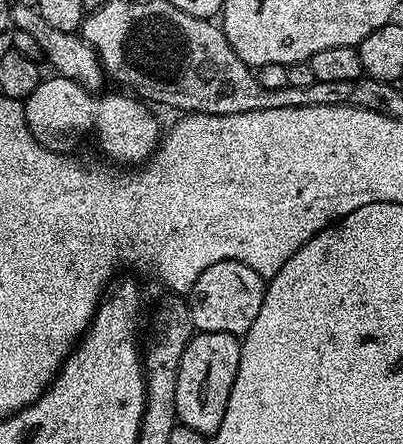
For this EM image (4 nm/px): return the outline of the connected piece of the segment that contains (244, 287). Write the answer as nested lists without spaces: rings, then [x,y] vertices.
[[[237,260],[218,262],[210,266],[194,282],[190,293],[190,311],[192,327],[196,332],[217,332],[243,338],[254,326],[254,318],[258,318],[258,310],[262,310],[262,298],[266,281],[250,266],[242,266]]]

